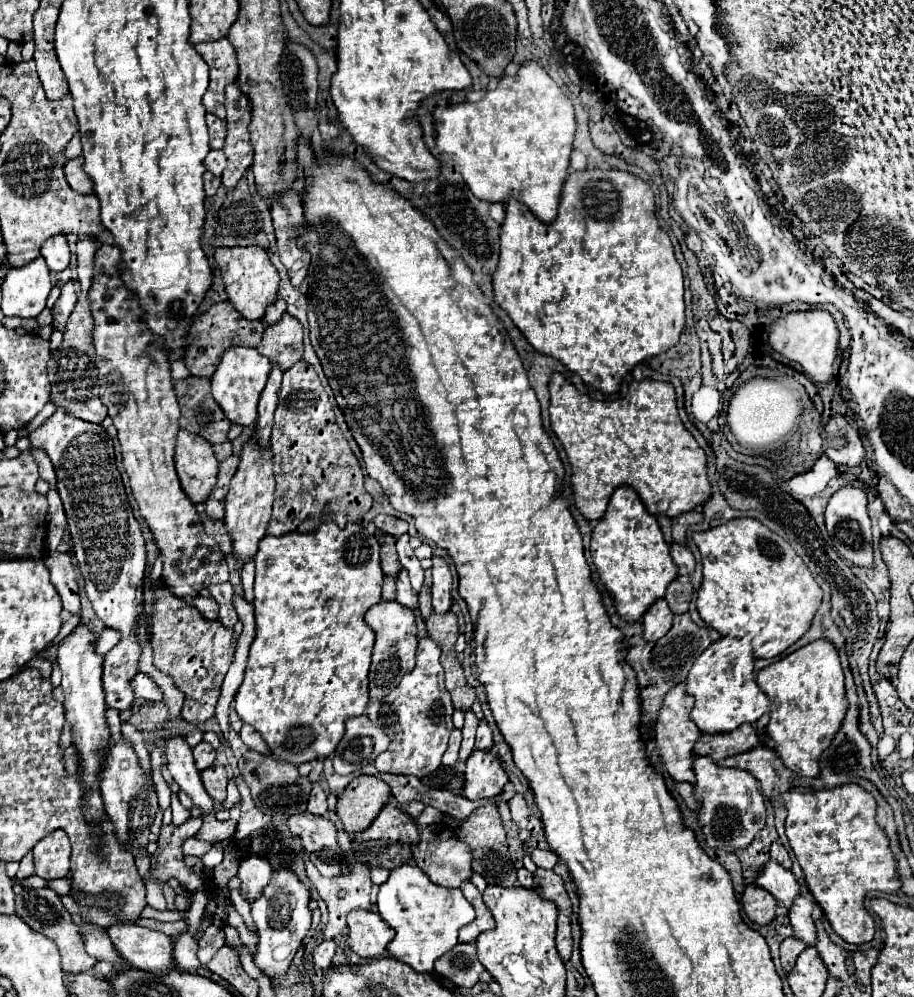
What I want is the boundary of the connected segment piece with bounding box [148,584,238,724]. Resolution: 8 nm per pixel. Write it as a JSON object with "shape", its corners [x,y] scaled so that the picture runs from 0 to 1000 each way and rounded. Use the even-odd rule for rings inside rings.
{"shape":[[[164,588],[164,648],[168,654],[168,668],[190,682],[190,688],[201,696],[199,720],[210,726],[221,726],[234,720],[241,688],[256,662],[258,646],[256,630],[245,628],[241,622],[223,620],[212,608],[195,606],[186,590]]]}

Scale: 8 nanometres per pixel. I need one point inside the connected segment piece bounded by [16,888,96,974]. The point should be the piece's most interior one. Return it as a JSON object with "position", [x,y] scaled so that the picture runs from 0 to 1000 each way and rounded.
{"position":[44,911]}

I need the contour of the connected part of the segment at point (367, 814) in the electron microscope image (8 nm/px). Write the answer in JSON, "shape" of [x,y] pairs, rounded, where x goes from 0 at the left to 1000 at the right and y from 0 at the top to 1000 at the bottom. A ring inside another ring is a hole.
{"shape":[[[389,778],[372,796],[368,804],[368,816],[381,837],[400,832],[407,820],[416,814],[416,808],[427,800],[425,786],[411,778]]]}

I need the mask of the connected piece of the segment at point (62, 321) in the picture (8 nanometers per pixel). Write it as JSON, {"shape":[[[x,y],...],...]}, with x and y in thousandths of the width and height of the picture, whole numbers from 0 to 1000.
{"shape":[[[72,283],[72,285],[68,287],[68,295],[66,295],[63,303],[61,303],[59,309],[57,309],[57,317],[59,317],[57,327],[59,327],[61,331],[70,333],[70,329],[72,329],[72,321],[74,321],[74,317],[79,315],[83,303],[85,303],[83,285],[81,285],[81,283]]]}

